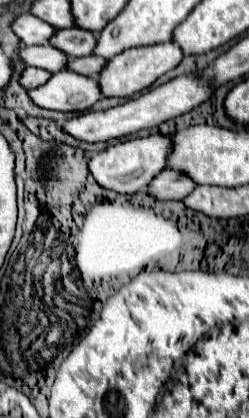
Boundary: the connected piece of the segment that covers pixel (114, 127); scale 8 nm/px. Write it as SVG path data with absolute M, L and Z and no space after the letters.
M192 72L188 76L178 76L158 88L148 90L146 94L140 94L140 96L126 100L124 104L108 108L104 112L86 112L86 114L74 116L74 118L66 120L64 124L60 124L60 128L62 128L62 132L66 132L72 138L82 140L82 142L108 142L114 138L122 138L122 136L146 130L146 128L160 126L162 122L166 122L170 118L190 112L192 108L196 108L204 100L208 100L210 96L212 96L212 88L208 86L208 82L198 80L198 74Z

